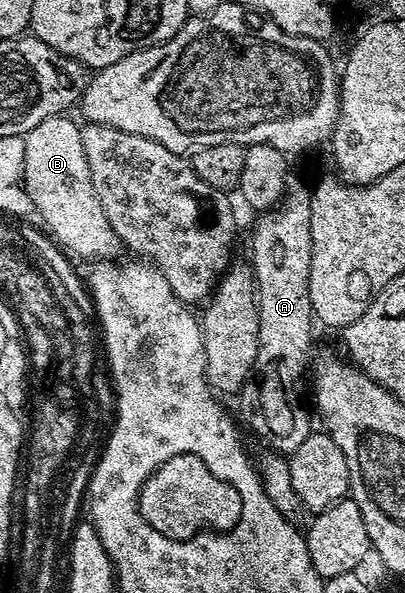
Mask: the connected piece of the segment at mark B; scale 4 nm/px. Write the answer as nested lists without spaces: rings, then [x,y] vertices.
[[[67,114],[46,117],[46,121],[41,121],[28,131],[31,136],[28,139],[28,189],[49,226],[52,226],[60,239],[67,242],[67,252],[73,256],[81,255],[87,261],[112,261],[122,251],[122,244],[110,221],[106,221],[98,193],[94,193],[94,177],[90,177],[90,161],[86,161],[86,149],[82,145],[81,124],[68,118],[72,117]]]

